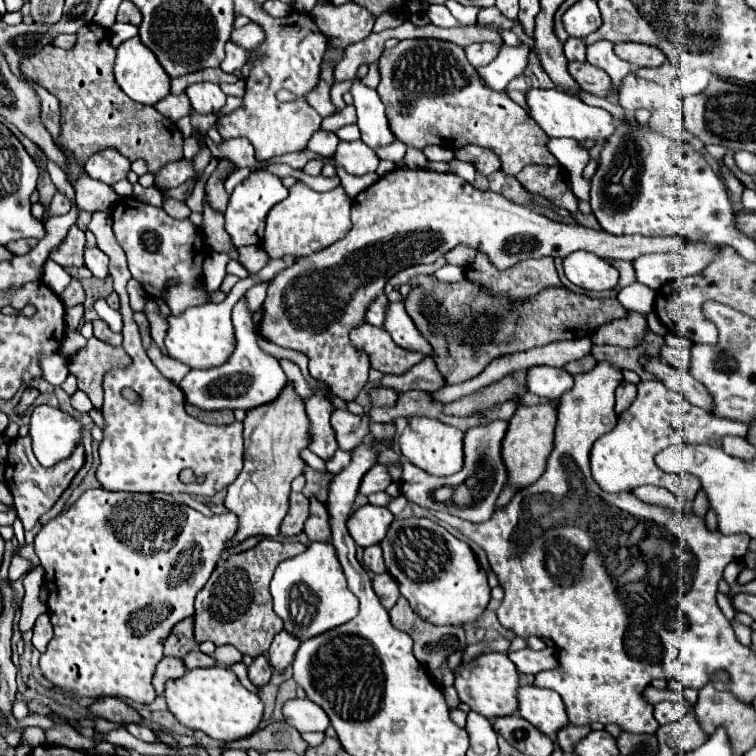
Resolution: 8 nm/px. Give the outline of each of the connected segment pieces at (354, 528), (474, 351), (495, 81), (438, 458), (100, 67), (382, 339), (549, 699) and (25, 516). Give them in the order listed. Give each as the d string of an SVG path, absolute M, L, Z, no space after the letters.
M367 503L349 517L347 529L349 529L349 535L355 539L355 543L365 549L369 545L381 543L391 521L393 521L393 515L385 507L375 507Z
M417 275L409 281L409 285L411 291L403 301L405 311L415 321L415 327L419 327L419 333L431 343L433 361L449 385L477 377L493 359L507 353L541 347L551 341L591 335L607 323L607 313L609 321L625 319L629 313L617 299L591 299L587 295L577 295L565 287L547 287L527 303L507 303L507 299L499 299L499 295L487 295L479 283L471 283L469 279L463 279L459 283L443 283L433 275Z
M505 45L499 51L497 59L485 67L477 67L477 73L481 75L481 79L485 81L485 85L489 89L503 91L513 77L523 73L529 53L531 53L531 49L527 45L519 45L519 47Z
M411 417L409 425L399 433L397 443L399 443L403 457L409 463L413 463L415 467L431 475L447 477L463 469L463 433L459 433L455 427L449 427L437 419Z
M89 23L77 31L77 45L73 49L43 47L43 51L23 59L19 65L25 79L39 83L61 103L61 133L55 143L67 159L67 181L79 179L85 173L87 159L107 147L115 147L129 161L145 159L151 173L183 157L183 135L177 125L153 107L127 99L115 83L113 63L115 49L109 45L107 29Z
M363 323L351 331L351 341L369 355L371 367L385 375L407 373L413 365L421 363L425 357L419 351L407 351L399 347L385 329Z
M523 683L517 689L517 703L519 715L549 737L569 723L561 697L551 689Z
M17 437L17 439L11 441L9 457L5 461L5 483L7 483L7 487L13 493L13 499L15 499L13 505L15 505L15 511L19 515L25 531L33 529L35 523L39 521L39 517L43 513L47 513L55 505L55 501L71 485L73 477L79 473L83 463L85 463L85 451L79 445L69 459L65 459L65 461L49 467L49 469L45 469L45 467L41 467L37 463L37 459L33 455L33 449L31 449L31 439L29 437Z

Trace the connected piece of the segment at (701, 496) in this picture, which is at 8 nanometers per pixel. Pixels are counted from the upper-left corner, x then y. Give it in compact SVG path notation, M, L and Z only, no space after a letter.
M703 491L697 493L695 501L693 501L693 513L699 515L699 517L705 517L705 513L709 511L709 501L707 501L707 495Z

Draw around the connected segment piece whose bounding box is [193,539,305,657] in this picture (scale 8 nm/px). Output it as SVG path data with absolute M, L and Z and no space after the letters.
M263 539L255 549L219 561L195 601L195 641L213 641L217 647L233 645L249 657L267 653L273 637L283 631L283 621L279 621L275 615L273 599L269 593L273 571L283 559L291 559L303 551L305 545L299 541Z

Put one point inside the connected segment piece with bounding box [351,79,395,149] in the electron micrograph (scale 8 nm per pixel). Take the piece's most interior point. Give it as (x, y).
(375, 132)

